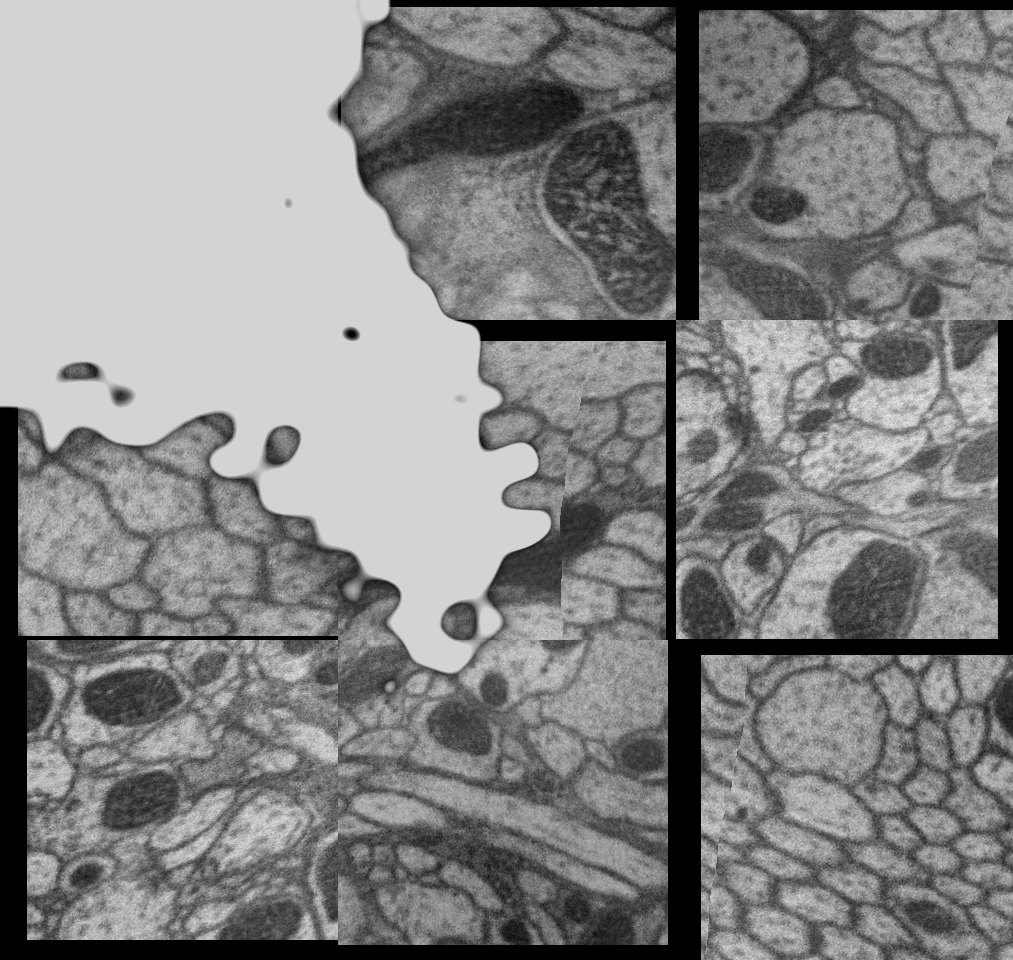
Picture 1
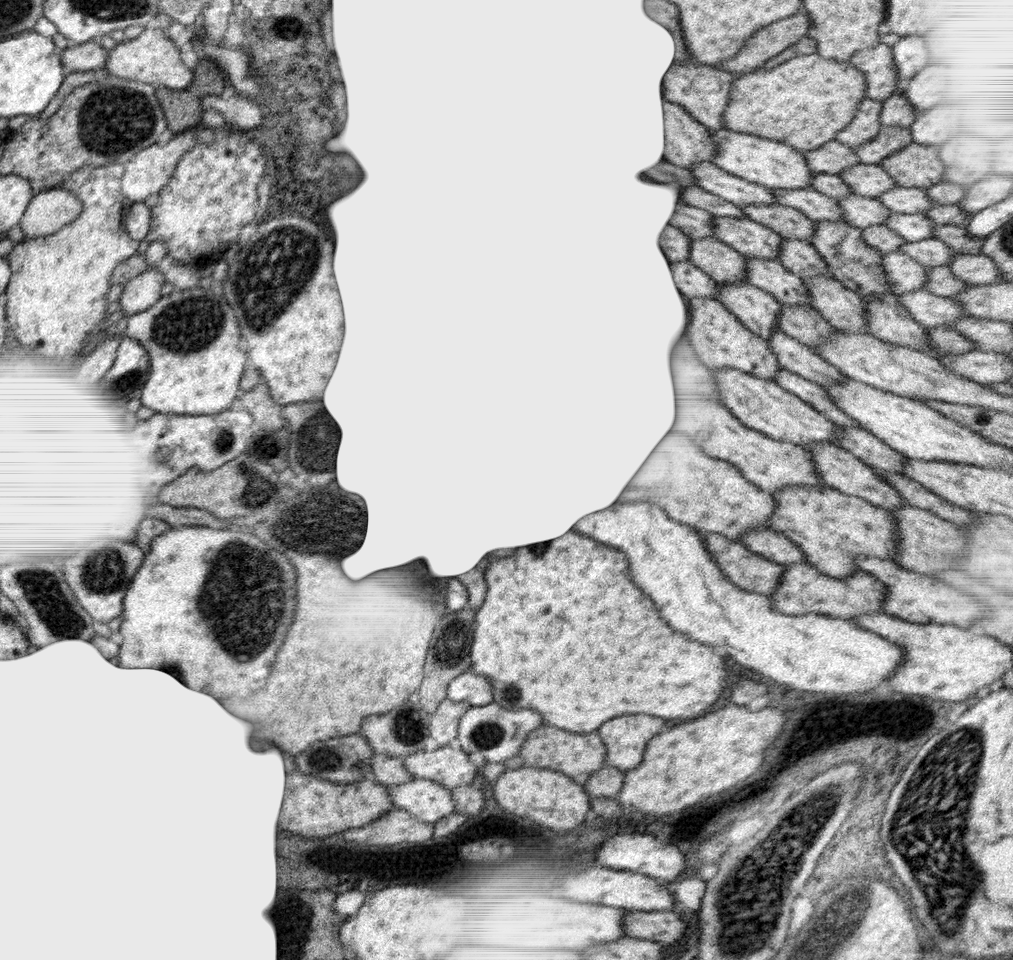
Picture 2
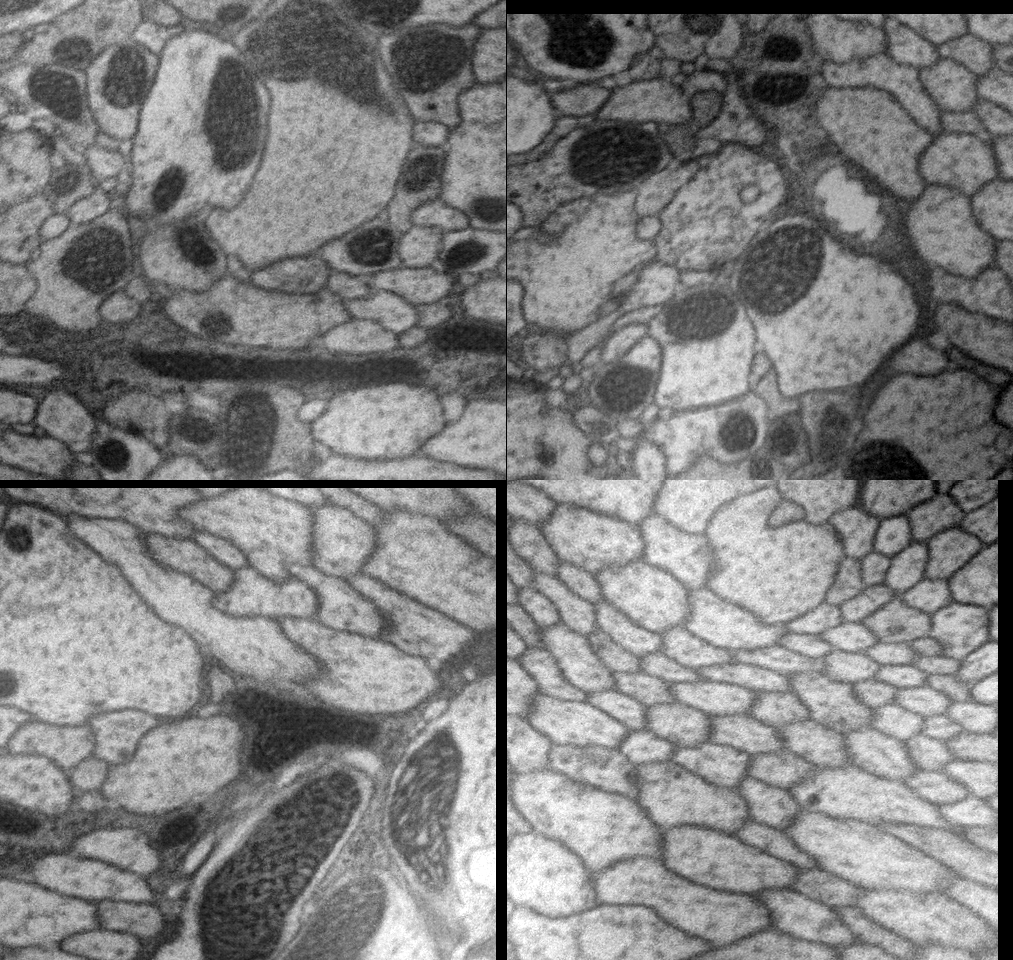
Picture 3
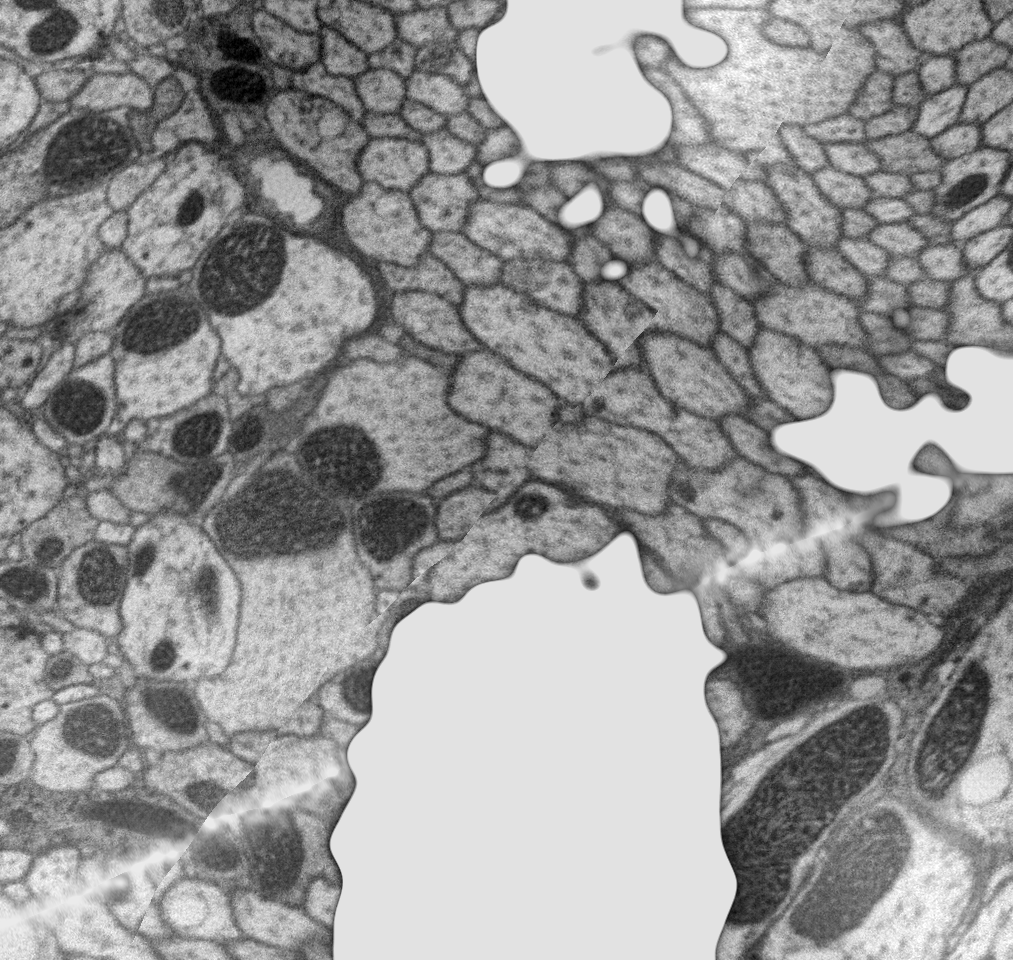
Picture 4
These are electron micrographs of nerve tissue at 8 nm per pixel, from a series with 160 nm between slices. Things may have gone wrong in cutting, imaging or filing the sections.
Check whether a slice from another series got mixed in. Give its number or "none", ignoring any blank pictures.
none

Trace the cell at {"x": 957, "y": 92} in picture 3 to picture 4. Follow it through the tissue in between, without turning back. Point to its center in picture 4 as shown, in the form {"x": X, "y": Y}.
{"x": 383, "y": 91}

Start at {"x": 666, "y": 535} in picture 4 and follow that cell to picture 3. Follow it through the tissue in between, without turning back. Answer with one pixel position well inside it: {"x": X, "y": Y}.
{"x": 186, "y": 555}

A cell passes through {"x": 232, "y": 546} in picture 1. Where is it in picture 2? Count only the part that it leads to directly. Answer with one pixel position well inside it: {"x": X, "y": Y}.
{"x": 831, "y": 527}

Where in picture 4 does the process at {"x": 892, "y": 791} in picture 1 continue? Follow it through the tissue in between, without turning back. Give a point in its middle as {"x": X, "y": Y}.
{"x": 848, "y": 129}

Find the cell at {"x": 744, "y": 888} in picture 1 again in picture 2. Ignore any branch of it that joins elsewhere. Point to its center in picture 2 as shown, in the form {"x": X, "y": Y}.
{"x": 695, "y": 223}

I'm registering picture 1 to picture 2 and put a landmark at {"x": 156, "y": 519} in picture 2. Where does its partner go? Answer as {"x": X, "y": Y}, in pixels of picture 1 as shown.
{"x": 817, "y": 511}

